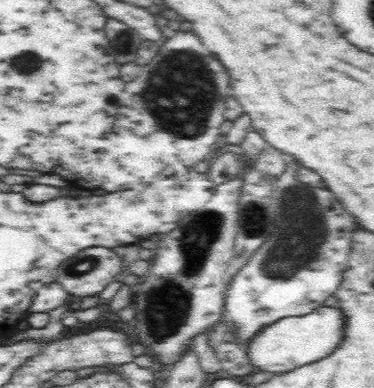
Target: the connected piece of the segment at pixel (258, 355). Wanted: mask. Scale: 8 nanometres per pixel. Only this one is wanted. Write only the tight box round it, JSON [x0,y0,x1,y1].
[243,308,341,372]

